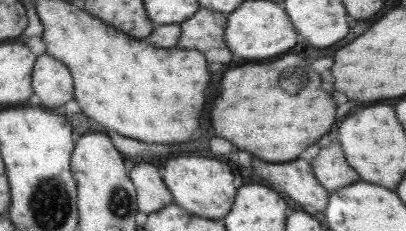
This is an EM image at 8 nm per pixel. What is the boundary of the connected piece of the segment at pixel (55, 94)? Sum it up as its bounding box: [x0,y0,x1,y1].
[31,53,74,107]

